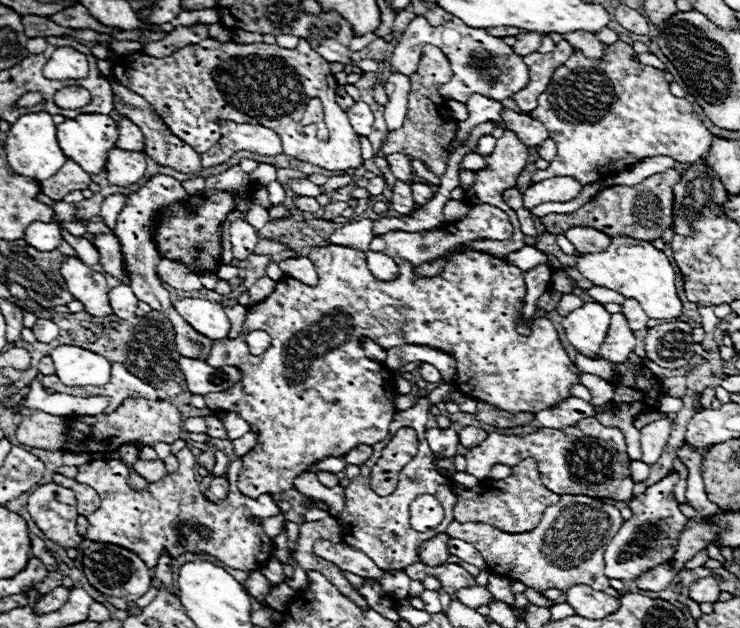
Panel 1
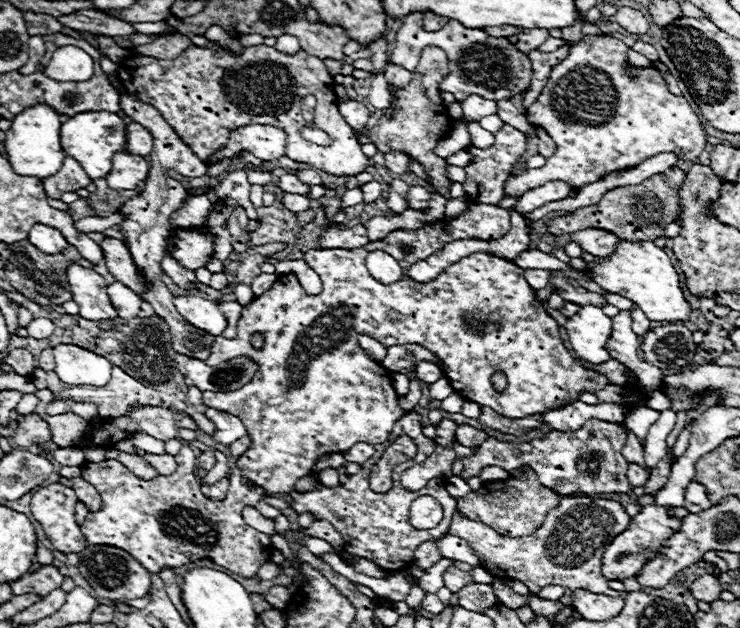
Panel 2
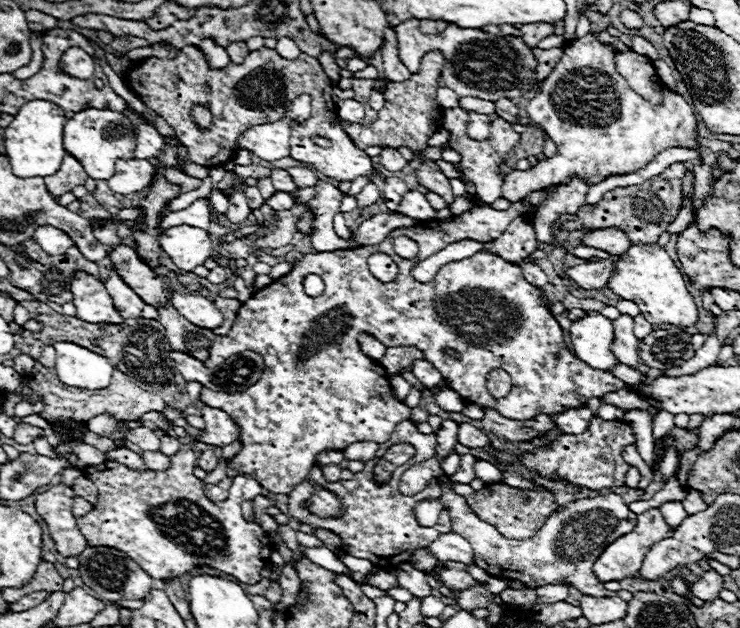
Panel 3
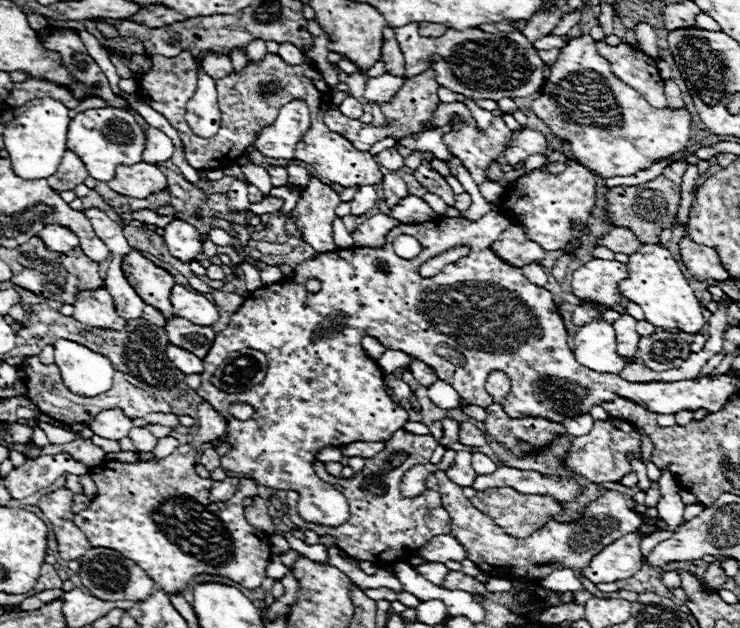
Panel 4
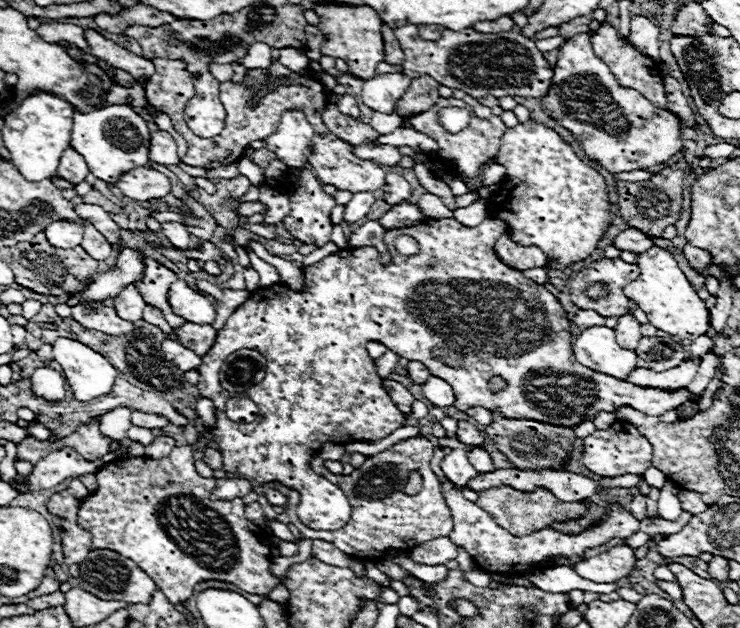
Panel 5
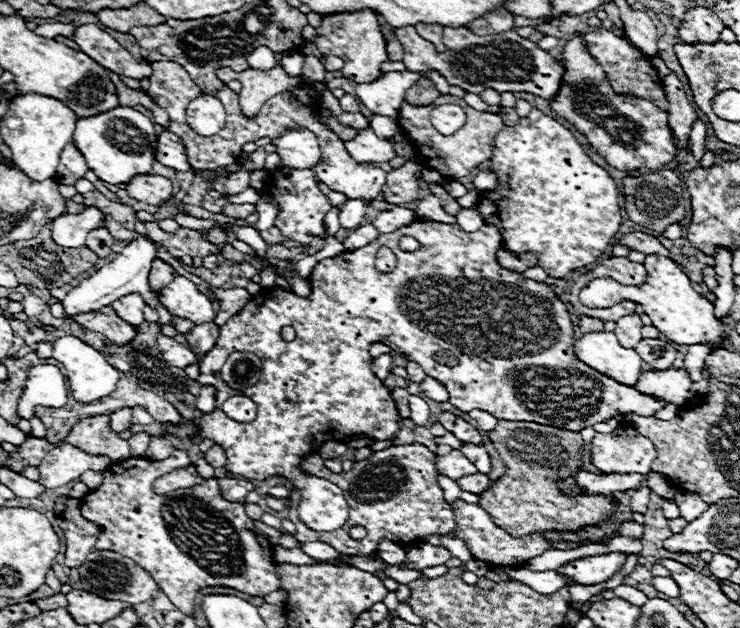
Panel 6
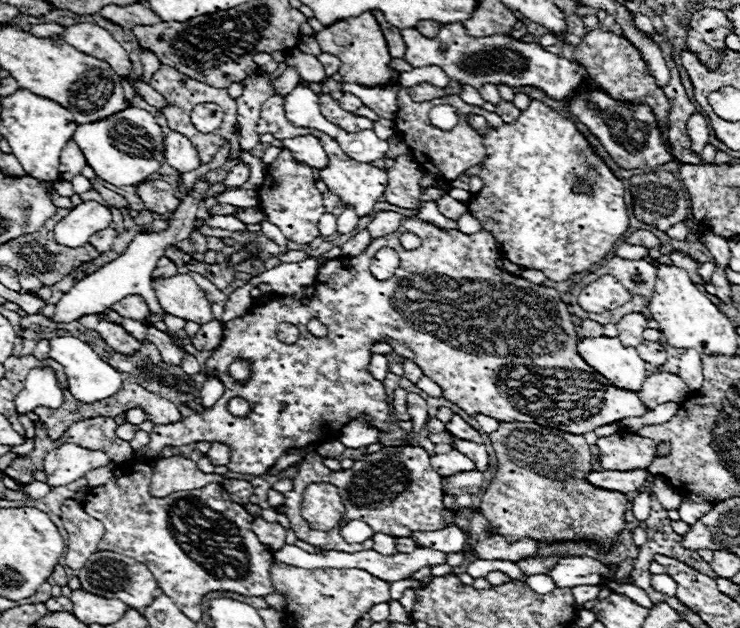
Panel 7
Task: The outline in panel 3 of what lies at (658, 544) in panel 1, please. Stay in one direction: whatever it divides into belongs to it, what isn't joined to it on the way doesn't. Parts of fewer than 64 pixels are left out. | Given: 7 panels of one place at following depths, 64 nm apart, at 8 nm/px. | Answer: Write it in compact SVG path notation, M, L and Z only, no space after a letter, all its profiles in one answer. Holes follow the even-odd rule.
M650 508L644 514L638 514L638 522L636 522L634 530L624 534L624 536L620 536L620 538L616 538L616 542L606 546L604 554L600 554L600 558L594 564L596 576L602 582L610 582L610 580L622 580L622 578L638 574L638 570L642 568L642 562L644 562L644 556L648 554L648 550L656 542L660 542L660 538L668 538L668 534L674 534L674 530L666 524L666 520L664 520L664 516L660 514L658 508Z

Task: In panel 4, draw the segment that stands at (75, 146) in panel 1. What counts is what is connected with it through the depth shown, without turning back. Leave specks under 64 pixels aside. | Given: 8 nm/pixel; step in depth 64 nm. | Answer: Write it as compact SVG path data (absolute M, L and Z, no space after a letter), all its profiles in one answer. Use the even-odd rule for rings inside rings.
M90 108L72 118L68 126L68 150L80 154L92 178L108 182L114 178L118 164L136 164L142 160L144 130L136 124L128 108Z

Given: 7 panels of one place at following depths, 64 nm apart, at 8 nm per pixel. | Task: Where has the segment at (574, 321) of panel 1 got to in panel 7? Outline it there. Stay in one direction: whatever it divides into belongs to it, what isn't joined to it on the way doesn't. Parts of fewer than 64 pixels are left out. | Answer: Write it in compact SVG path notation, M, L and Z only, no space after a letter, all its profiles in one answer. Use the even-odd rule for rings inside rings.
M598 336L598 338L582 338L576 346L578 354L588 362L596 372L600 372L604 378L612 380L614 386L634 390L638 392L644 378L646 378L646 362L638 356L636 348L624 348L618 338L608 338L608 336Z

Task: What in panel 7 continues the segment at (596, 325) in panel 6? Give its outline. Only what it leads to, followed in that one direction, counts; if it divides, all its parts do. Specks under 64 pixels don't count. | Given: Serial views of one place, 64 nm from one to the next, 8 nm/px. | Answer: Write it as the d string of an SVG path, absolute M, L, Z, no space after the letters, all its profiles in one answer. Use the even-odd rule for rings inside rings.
M582 320L582 326L580 326L580 336L582 338L594 338L594 336L602 336L602 324L594 322L594 320Z

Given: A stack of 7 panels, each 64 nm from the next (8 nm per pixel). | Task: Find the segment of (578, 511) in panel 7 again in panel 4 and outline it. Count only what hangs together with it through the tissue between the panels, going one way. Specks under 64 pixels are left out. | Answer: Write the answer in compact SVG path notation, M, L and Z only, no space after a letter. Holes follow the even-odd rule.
M492 404L484 420L484 432L494 436L496 442L510 448L514 454L524 454L532 448L548 446L550 440L558 434L564 434L564 426L548 418L508 418L500 404ZM508 486L476 492L476 496L470 498L470 502L478 510L484 510L484 514L488 514L512 538L528 538L530 534L540 530L546 522L550 522L556 514L562 512L562 506L558 504L558 500L548 494L520 494Z

